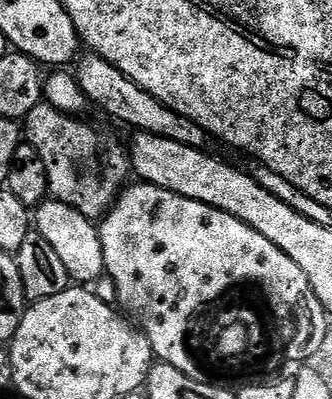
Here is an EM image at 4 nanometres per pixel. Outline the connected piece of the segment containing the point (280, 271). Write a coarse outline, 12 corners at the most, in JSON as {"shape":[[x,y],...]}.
{"shape":[[128,184],[97,226],[118,308],[192,376],[189,314],[303,270],[235,216]]}

